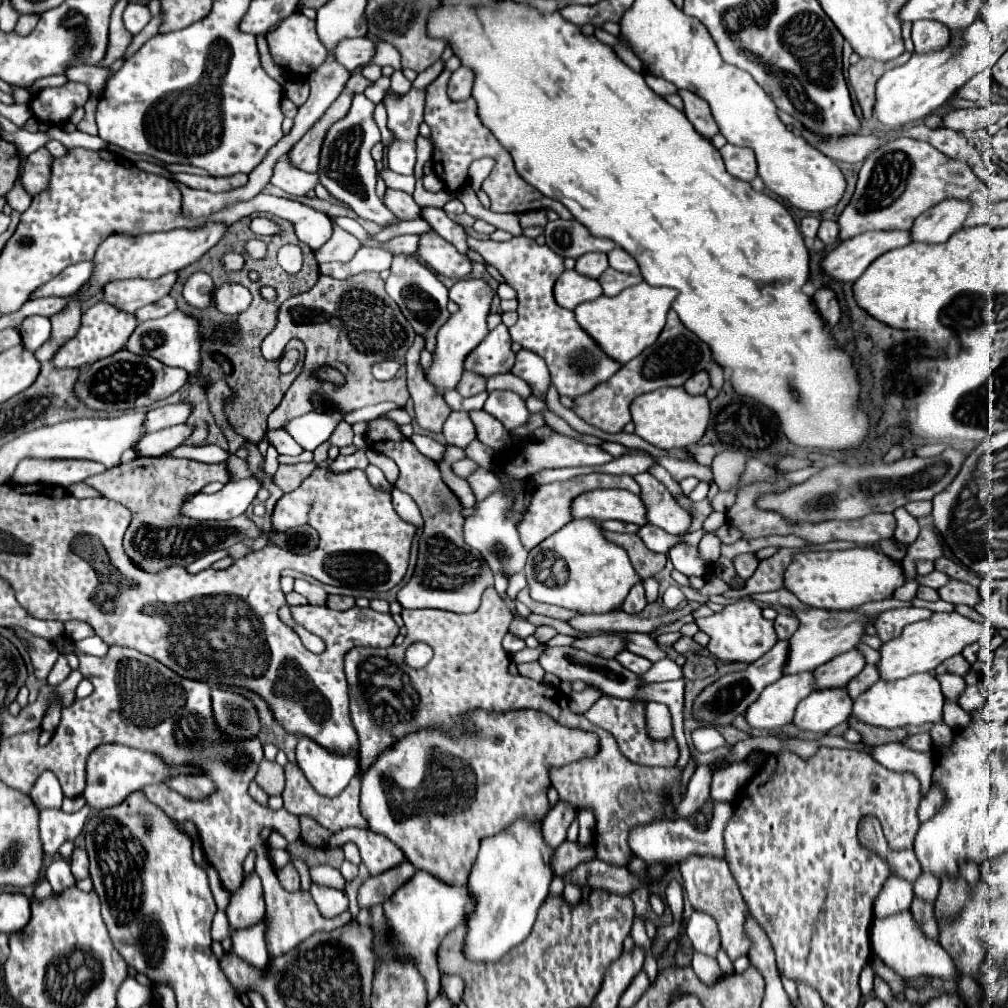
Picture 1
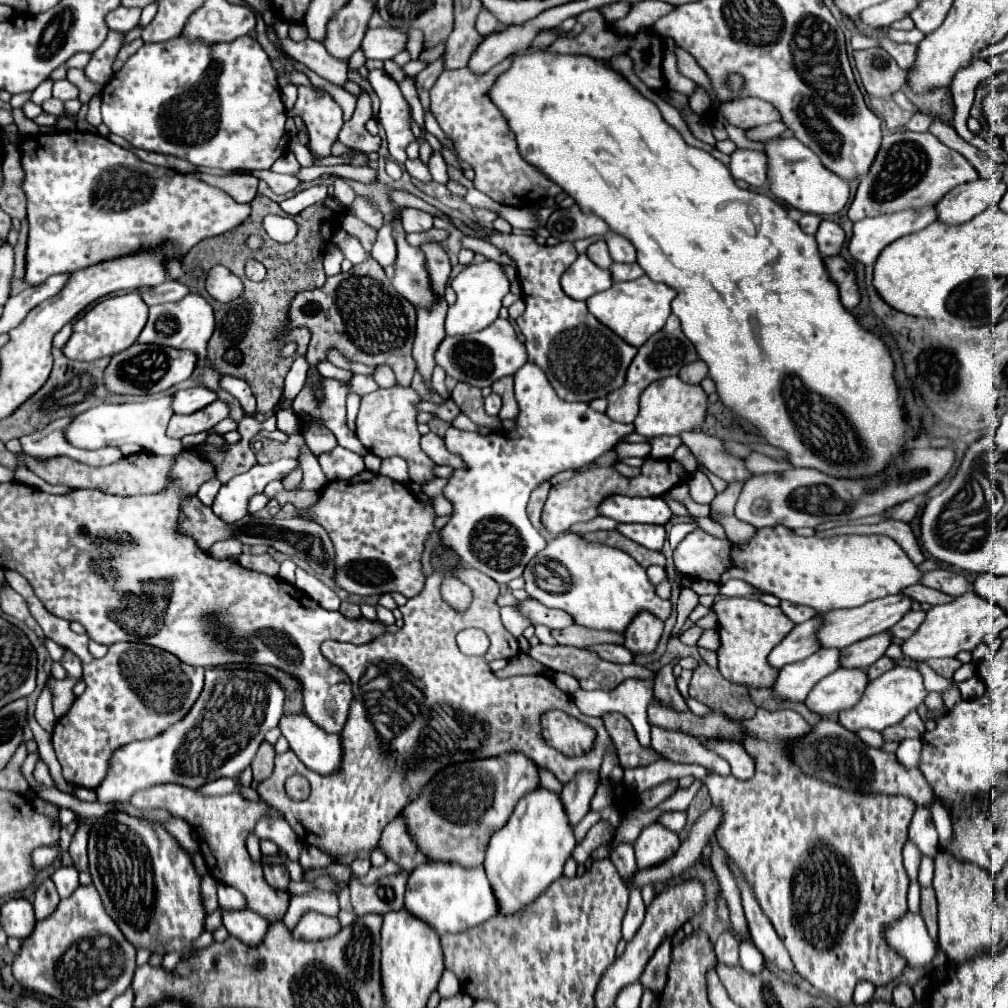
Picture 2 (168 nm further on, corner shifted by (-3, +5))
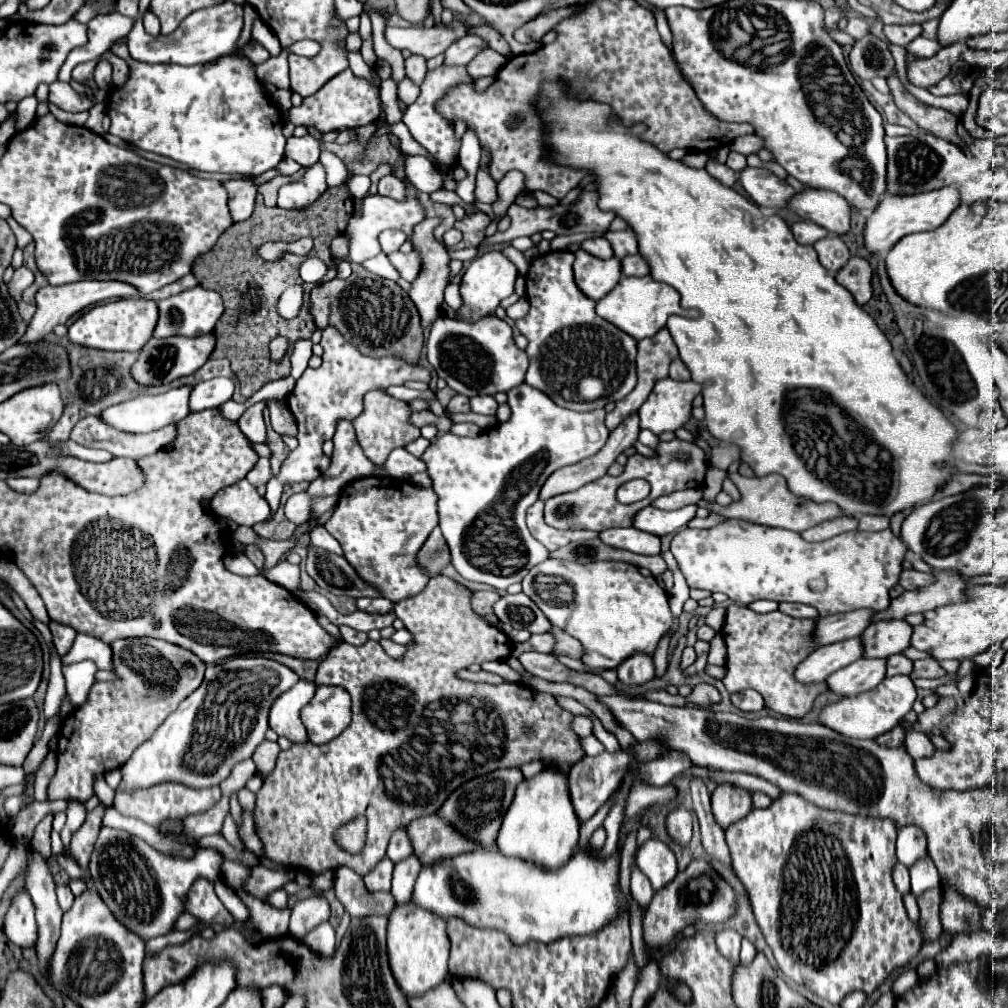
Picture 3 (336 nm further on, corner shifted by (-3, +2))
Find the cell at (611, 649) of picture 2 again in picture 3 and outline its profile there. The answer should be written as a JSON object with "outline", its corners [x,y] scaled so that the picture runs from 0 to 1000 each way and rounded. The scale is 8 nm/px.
{"outline":[[[548,621],[544,627],[546,627],[546,629],[550,631],[550,635],[552,635],[552,639],[550,639],[550,643],[548,643],[548,649],[550,649],[550,651],[573,653],[573,649],[577,649],[577,639],[575,639],[573,635],[565,633],[560,625]]]}

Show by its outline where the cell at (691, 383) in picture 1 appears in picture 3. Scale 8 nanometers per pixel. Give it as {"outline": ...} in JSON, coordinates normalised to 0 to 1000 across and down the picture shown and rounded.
{"outline":[[[669,357],[665,361],[665,375],[667,377],[685,377],[685,369],[681,367],[681,363],[679,363],[677,357]]]}

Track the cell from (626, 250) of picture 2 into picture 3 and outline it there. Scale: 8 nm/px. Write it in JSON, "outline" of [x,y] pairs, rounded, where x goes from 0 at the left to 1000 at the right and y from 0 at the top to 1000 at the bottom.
{"outline":[[[625,226],[615,228],[615,230],[603,230],[601,236],[607,242],[609,252],[613,252],[613,256],[619,256],[621,252],[633,250],[633,236],[631,236],[629,228],[625,228]]]}

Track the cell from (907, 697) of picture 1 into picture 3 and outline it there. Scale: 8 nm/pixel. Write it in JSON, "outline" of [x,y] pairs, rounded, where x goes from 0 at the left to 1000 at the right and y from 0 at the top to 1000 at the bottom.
{"outline":[[[901,671],[877,673],[869,683],[853,687],[849,690],[833,692],[827,698],[821,698],[812,708],[812,718],[839,730],[839,732],[871,732],[873,728],[891,720],[891,716],[905,704],[909,694],[909,683]]]}

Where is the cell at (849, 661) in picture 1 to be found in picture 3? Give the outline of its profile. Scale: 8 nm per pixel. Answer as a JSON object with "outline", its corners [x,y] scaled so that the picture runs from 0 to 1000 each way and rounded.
{"outline":[[[875,615],[863,619],[857,629],[857,651],[859,653],[881,653],[897,647],[903,641],[905,621],[899,615]]]}

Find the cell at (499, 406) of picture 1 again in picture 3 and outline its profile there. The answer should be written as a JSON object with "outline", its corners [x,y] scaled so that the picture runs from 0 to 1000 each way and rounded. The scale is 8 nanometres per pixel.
{"outline":[[[470,393],[466,395],[466,407],[474,411],[492,411],[494,399],[488,393]]]}

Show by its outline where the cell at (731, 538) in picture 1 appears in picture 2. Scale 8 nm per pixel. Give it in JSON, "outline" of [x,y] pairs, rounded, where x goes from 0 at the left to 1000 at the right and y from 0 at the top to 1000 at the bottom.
{"outline":[[[613,521],[613,527],[649,547],[657,547],[657,541],[661,537],[659,521]]]}

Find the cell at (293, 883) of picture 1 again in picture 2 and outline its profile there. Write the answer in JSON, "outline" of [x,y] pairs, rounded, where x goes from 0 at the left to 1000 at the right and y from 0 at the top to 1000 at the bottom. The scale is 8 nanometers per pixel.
{"outline":[[[262,858],[262,870],[270,880],[280,884],[284,884],[288,878],[288,866],[282,858]]]}

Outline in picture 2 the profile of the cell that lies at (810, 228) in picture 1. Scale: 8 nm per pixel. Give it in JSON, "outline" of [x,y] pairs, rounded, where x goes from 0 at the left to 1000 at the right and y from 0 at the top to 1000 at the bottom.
{"outline":[[[796,213],[796,217],[792,221],[794,221],[796,229],[800,229],[802,233],[808,233],[810,227],[812,227],[812,223],[813,223],[813,219],[815,219],[813,213]]]}

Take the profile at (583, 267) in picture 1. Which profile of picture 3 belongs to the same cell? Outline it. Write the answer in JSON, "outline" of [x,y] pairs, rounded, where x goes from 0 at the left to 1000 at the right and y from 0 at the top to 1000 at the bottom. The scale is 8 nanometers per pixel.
{"outline":[[[597,234],[597,236],[587,236],[587,238],[579,238],[577,240],[577,246],[593,256],[607,256],[609,250],[607,250],[607,244],[605,240]]]}

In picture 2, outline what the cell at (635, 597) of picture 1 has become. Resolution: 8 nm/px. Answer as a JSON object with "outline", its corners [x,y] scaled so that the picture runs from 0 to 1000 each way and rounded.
{"outline":[[[635,606],[621,622],[619,642],[629,648],[645,648],[649,646],[657,630],[657,624],[659,624],[659,618],[651,610],[647,610],[645,606]]]}

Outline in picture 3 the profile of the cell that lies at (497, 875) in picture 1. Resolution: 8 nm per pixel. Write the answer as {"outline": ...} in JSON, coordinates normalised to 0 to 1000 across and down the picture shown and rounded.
{"outline":[[[544,760],[512,780],[512,790],[498,815],[492,839],[502,849],[530,851],[530,855],[542,855],[542,859],[556,859],[573,841],[573,821],[575,813],[565,794],[563,772],[554,762]]]}

